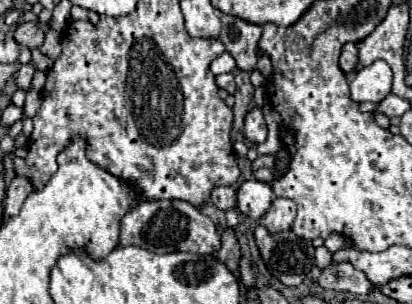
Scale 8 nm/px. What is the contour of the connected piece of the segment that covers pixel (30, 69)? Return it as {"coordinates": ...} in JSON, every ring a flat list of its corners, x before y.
{"coordinates":[[31,60,31,62,27,62,27,64,21,66,21,70,17,74,17,86,19,88,29,88,33,74,35,74,35,62]]}

